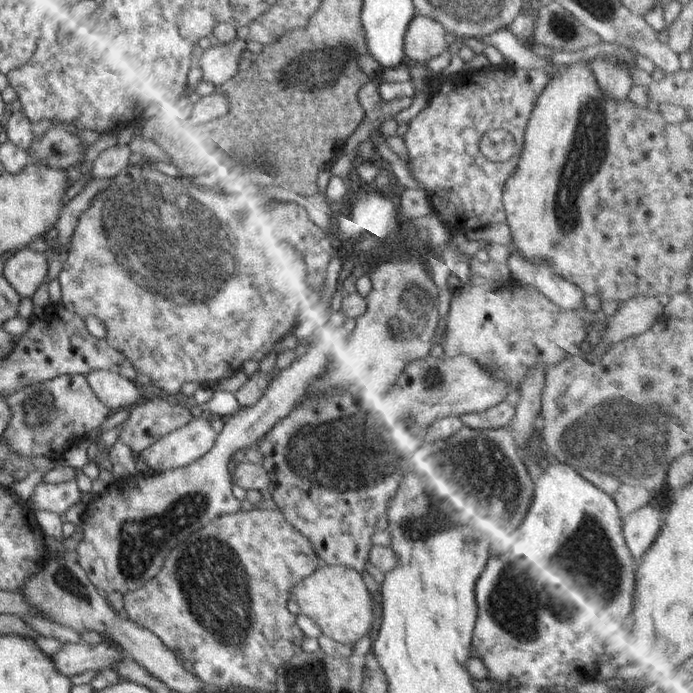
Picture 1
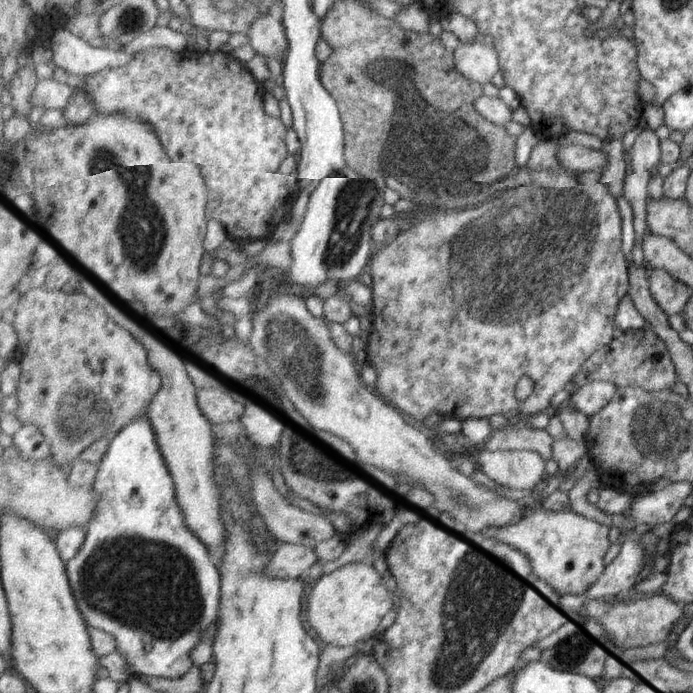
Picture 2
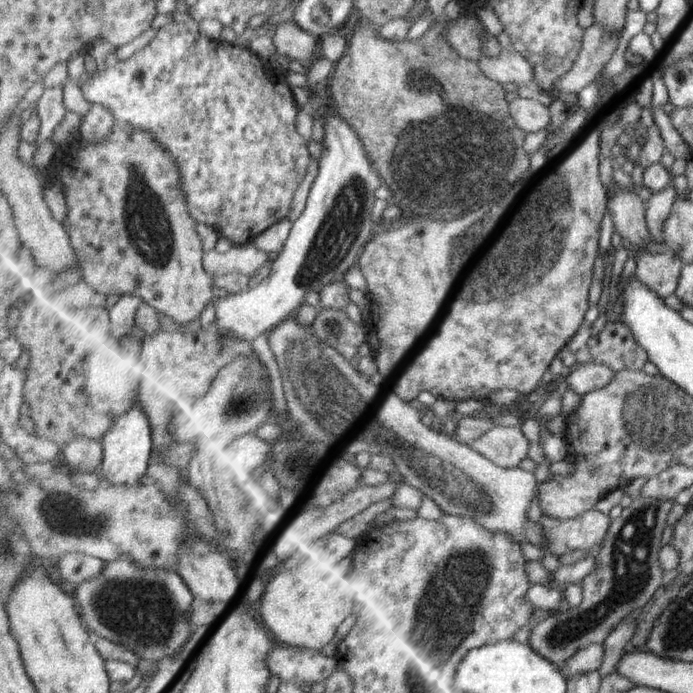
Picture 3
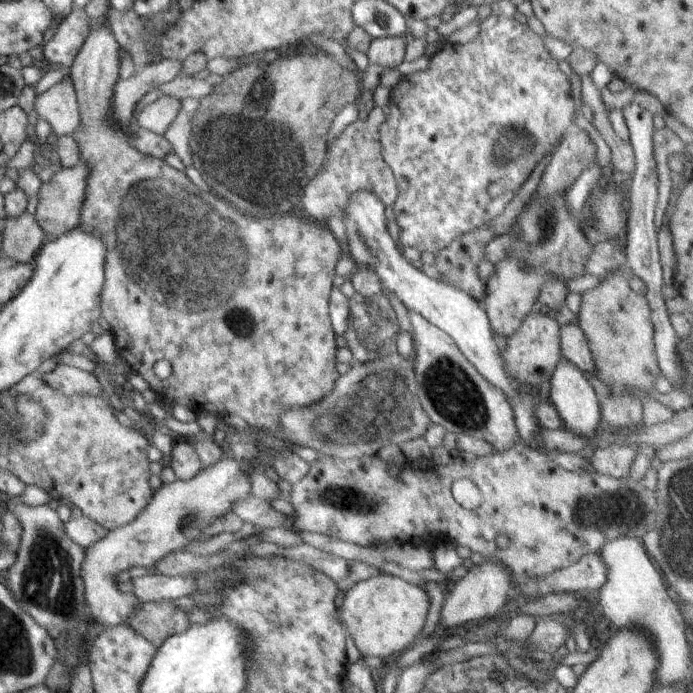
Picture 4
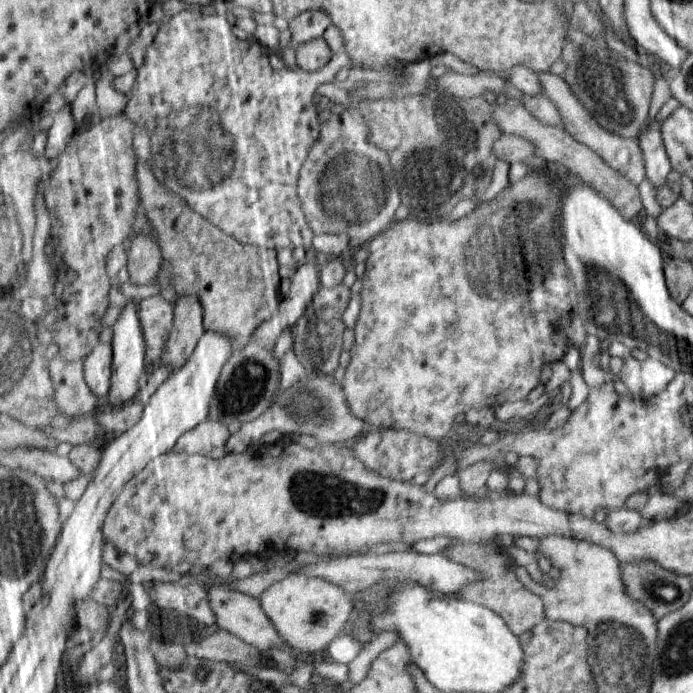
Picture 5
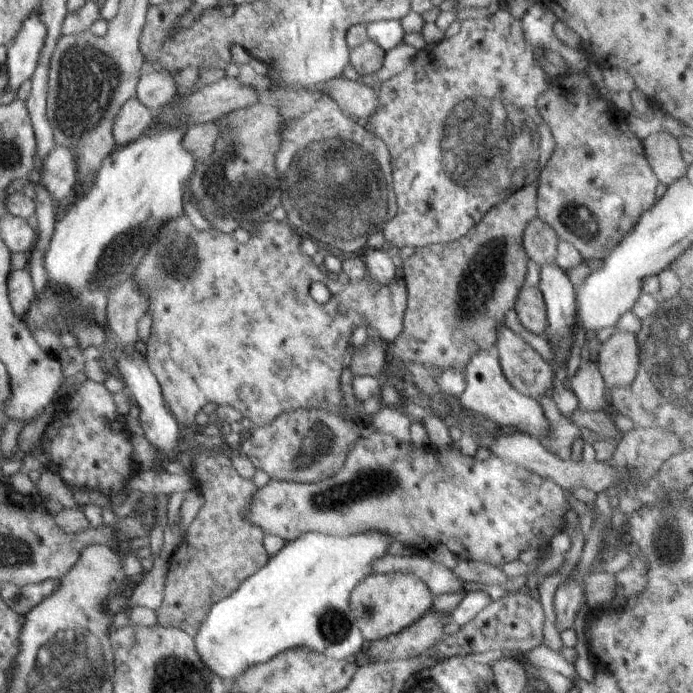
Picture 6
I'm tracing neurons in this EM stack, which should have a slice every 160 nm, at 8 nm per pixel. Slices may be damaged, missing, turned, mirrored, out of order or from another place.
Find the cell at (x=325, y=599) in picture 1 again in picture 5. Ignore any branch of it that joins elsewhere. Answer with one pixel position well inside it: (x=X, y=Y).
(x=309, y=612)

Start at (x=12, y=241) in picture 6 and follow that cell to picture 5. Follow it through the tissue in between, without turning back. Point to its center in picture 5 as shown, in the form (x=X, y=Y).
(x=678, y=222)

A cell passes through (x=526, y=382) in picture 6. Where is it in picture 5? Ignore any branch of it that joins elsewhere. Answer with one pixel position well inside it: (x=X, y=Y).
(x=189, y=312)

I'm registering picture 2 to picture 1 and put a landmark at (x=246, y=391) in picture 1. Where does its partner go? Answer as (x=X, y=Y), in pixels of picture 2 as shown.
(x=436, y=413)

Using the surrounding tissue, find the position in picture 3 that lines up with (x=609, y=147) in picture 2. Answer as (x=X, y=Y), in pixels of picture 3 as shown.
(x=606, y=128)

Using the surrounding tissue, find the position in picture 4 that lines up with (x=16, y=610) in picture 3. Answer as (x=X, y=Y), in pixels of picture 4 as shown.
(x=685, y=603)

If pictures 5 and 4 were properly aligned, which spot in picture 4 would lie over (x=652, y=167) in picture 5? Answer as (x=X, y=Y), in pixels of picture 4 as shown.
(x=40, y=167)

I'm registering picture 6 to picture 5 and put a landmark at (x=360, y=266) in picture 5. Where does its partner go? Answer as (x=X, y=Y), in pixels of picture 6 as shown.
(x=332, y=266)

